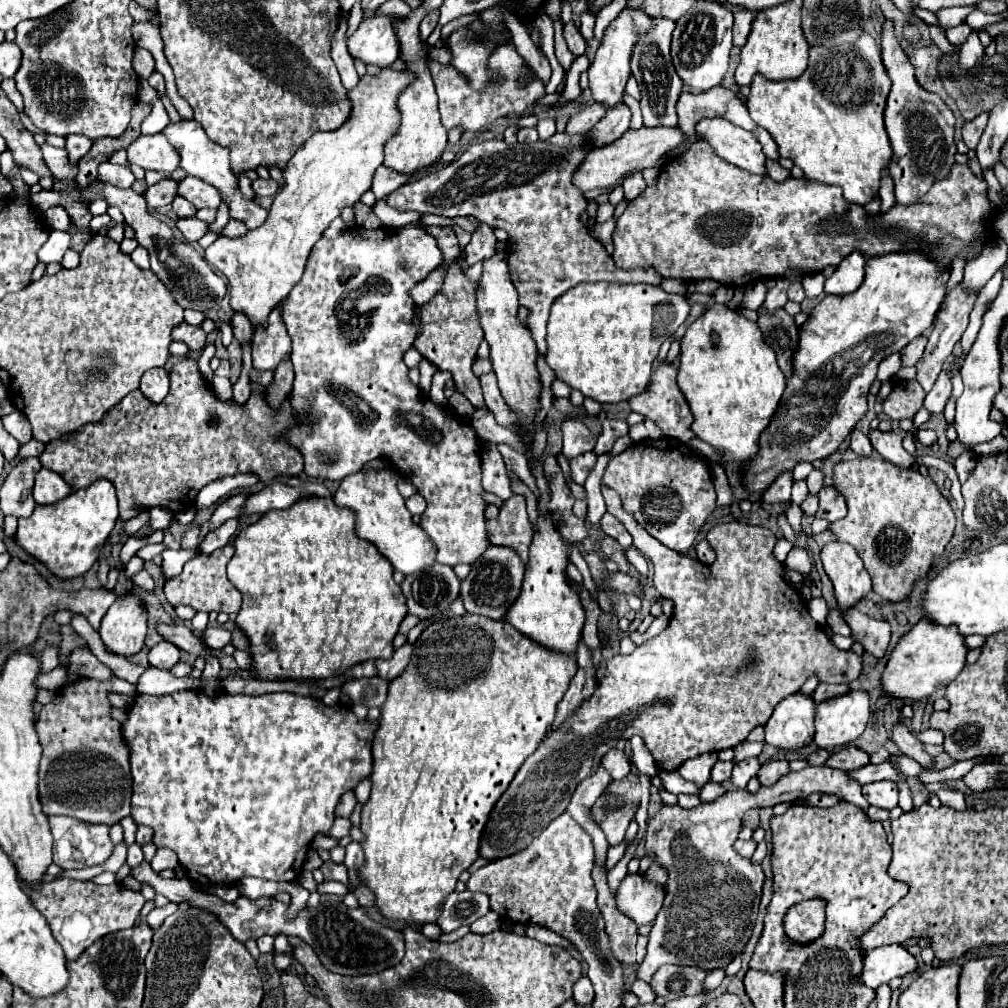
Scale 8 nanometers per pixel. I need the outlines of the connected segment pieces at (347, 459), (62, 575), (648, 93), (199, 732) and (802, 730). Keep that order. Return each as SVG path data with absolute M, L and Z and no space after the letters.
M408 224L404 226L400 232L396 234L386 234L382 228L374 230L374 240L354 240L348 234L348 240L318 240L318 244L312 248L312 254L308 258L308 266L306 272L302 276L302 280L292 288L292 292L286 296L286 300L282 302L282 320L286 326L286 332L292 340L292 364L294 364L294 388L292 388L292 400L290 406L294 410L294 418L296 424L290 426L284 432L284 440L294 446L302 456L304 456L304 474L308 478L322 478L322 480L342 480L352 472L358 472L364 464L368 464L374 458L388 458L394 468L408 468L412 484L418 488L418 492L426 498L428 506L422 514L420 520L420 528L428 534L428 538L432 540L434 548L436 548L436 562L440 564L450 564L456 566L460 562L464 564L474 564L474 560L478 560L478 556L482 556L482 552L490 546L490 542L486 540L486 526L484 526L484 508L486 502L482 500L482 474L480 474L480 440L474 432L474 428L470 426L468 420L458 418L454 412L444 410L444 408L436 408L432 402L428 402L428 398L418 390L418 386L414 386L408 380L408 366L404 364L402 356L408 348L412 348L414 340L416 340L416 328L412 324L414 318L414 300L408 296L408 290L418 284L420 280L424 280L440 262L440 250L434 238L430 238L430 234L422 232L422 228L418 228L418 224Z
M96 480L90 488L74 490L66 500L52 506L36 506L32 516L18 520L14 542L18 548L46 564L60 580L86 574L100 556L100 548L114 530L118 520L118 500L108 480Z
M652 18L652 30L638 36L634 50L632 50L632 76L636 78L636 82L640 84L642 90L642 100L640 100L640 108L642 108L642 116L644 116L644 126L676 126L678 124L678 116L674 112L674 104L682 92L682 80L676 74L674 66L672 66L672 58L670 58L670 38L672 38L672 30L674 30L674 22L666 20L666 18Z
M182 690L166 696L148 696L136 694L134 706L128 710L128 720L122 724L122 734L126 744L130 746L130 764L134 778L134 794L132 794L132 818L136 824L144 824L154 828L154 844L160 848L170 848L178 854L180 866L188 872L188 880L196 884L236 884L246 876L256 876L264 880L286 880L292 882L304 862L304 856L310 848L310 840L330 830L334 822L334 808L340 796L346 790L354 790L362 778L370 778L372 774L372 740L378 730L378 720L358 720L354 712L342 704L334 708L326 706L322 700L312 696L296 696L292 692L274 692L262 696L246 696L246 694L226 694L220 692L216 696L208 696L204 690Z
M802 692L786 696L772 712L766 730L766 742L776 748L796 750L814 738L814 700Z

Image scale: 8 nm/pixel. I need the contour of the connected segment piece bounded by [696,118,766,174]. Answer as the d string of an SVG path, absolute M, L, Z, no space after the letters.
M706 118L706 120L700 120L696 132L702 132L702 138L716 150L716 154L720 158L724 158L726 162L730 164L736 164L738 168L744 168L752 174L766 174L766 156L762 152L762 146L760 142L746 130L738 128L736 124L730 124L728 120L722 120L722 118Z

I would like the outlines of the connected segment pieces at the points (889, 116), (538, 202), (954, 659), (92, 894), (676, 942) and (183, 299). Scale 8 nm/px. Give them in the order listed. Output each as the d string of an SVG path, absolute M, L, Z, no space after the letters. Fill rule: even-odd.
M886 20L882 30L882 60L892 80L892 90L884 112L886 132L892 144L890 174L896 184L896 202L912 204L926 194L926 190L930 190L934 180L942 180L942 176L950 172L950 164L954 164L954 114L940 96L918 86L914 66L898 44L890 20Z
M556 132L546 142L516 142L512 146L504 140L478 142L452 164L408 182L388 196L388 204L396 210L416 210L448 218L474 216L490 228L508 232L506 254L512 284L518 290L520 306L530 310L526 326L542 356L546 356L546 322L552 302L570 288L580 282L644 282L660 286L664 280L654 268L618 270L604 246L582 226L580 214L586 210L588 202L582 192L570 184L570 176L574 168L582 164L586 152L574 152L574 148L570 148L574 140L582 140L582 136Z
M920 620L892 650L886 670L880 676L882 690L890 698L902 702L926 700L936 688L948 686L962 672L966 664L966 652L968 648L964 646L964 636L958 636L954 628L934 628L934 624Z
M56 878L52 882L44 882L42 888L36 890L22 886L22 890L30 896L34 906L48 920L52 934L62 944L68 960L78 960L78 956L102 936L132 928L136 918L140 916L142 906L146 904L140 892L132 892L122 884L96 886L92 882L70 880L70 878Z
M808 766L800 772L786 774L770 788L760 788L756 794L734 790L726 792L716 802L698 804L692 810L664 806L660 814L648 822L646 854L652 856L656 864L668 868L668 892L654 920L648 940L648 954L638 968L638 978L650 982L652 974L664 964L698 966L702 970L726 968L734 956L744 952L758 916L764 884L762 866L742 858L732 848L738 838L742 818L750 808L792 803L802 796L808 798L818 792L838 796L840 800L852 802L866 812L866 798L860 788L862 786L850 778L848 772L826 766Z
M100 180L90 184L90 188L80 188L76 186L76 190L72 190L72 194L84 194L88 200L94 200L94 196L102 192L106 196L106 202L110 206L116 206L122 210L128 226L134 228L136 232L136 240L142 248L148 250L150 254L150 262L152 262L152 272L164 282L164 286L170 290L172 298L182 306L182 308L190 308L190 310L198 310L198 312L206 312L210 308L214 308L216 304L222 302L224 294L226 294L226 280L220 278L218 274L214 274L214 270L208 266L208 262L194 250L190 248L190 244L176 240L174 242L174 234L170 230L170 226L166 226L162 220L154 218L148 208L146 208L146 200L142 194L136 194L134 190L122 190L122 188L114 188L110 184L102 184Z

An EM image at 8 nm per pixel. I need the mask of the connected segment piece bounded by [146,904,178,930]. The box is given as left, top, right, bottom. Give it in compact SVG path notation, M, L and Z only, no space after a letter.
M166 904L162 908L154 908L148 916L146 916L146 922L156 930L170 914L174 914L178 910L178 904Z

